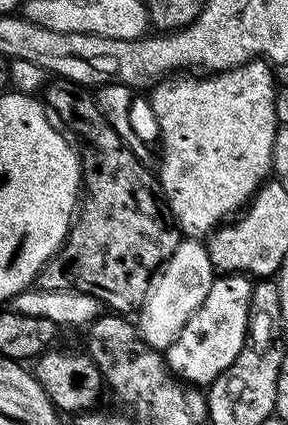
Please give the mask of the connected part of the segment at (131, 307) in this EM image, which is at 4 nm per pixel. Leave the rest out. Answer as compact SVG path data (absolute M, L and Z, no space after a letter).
M55 79L42 90L41 97L45 102L46 108L50 110L56 118L60 117L77 136L83 140L83 149L81 145L81 185L85 192L81 197L81 204L77 209L77 216L74 218L70 233L67 234L66 241L63 242L62 249L55 254L53 260L46 266L45 283L47 289L66 289L76 293L88 293L96 297L104 306L107 305L108 310L114 311L119 315L134 314L145 303L147 292L151 290L151 282L156 273L163 268L163 264L175 254L175 248L179 246L181 240L181 230L175 224L175 218L171 216L171 209L167 206L167 201L157 184L157 177L154 172L147 170L148 166L137 159L137 155L133 155L133 151L129 151L127 144L121 139L121 135L117 135L117 131L113 131L113 127L109 127L109 123L99 114L99 106L95 104L90 96L82 97L80 90L74 84L68 83L62 79Z

